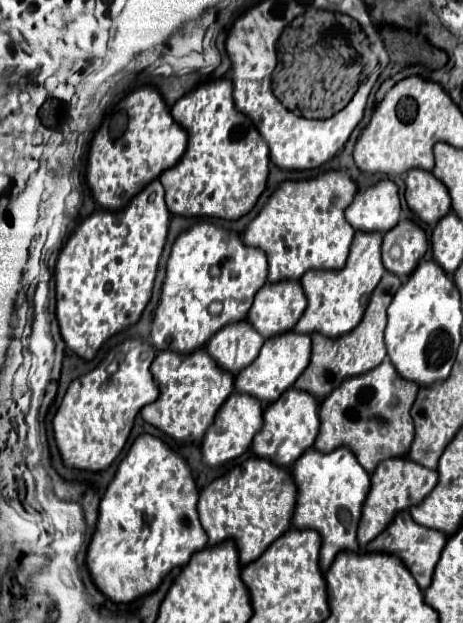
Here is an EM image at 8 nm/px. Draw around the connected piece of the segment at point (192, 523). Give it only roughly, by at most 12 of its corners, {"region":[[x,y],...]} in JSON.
{"region":[[139,435],[87,551],[115,603],[207,545],[189,463]]}

